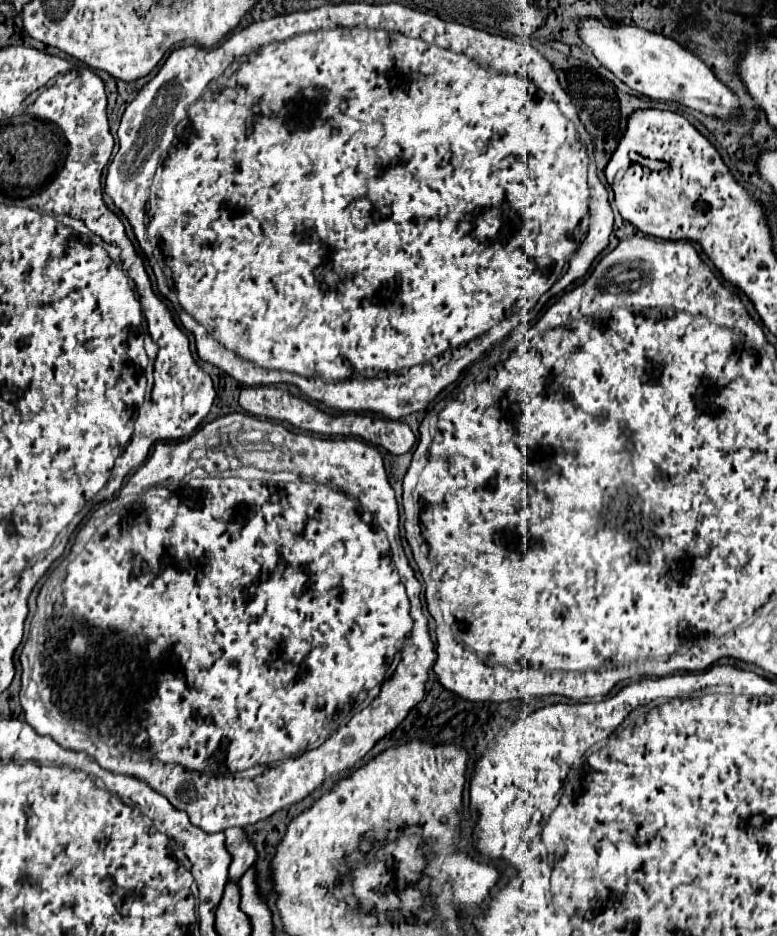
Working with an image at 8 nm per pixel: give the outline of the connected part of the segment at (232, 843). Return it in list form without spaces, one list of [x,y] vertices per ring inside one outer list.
[[[230,827],[228,831],[224,831],[226,837],[226,847],[228,853],[232,855],[232,863],[230,863],[230,881],[238,881],[244,871],[250,869],[250,865],[256,859],[256,849],[252,847],[252,843],[246,839],[244,831],[238,827]]]

